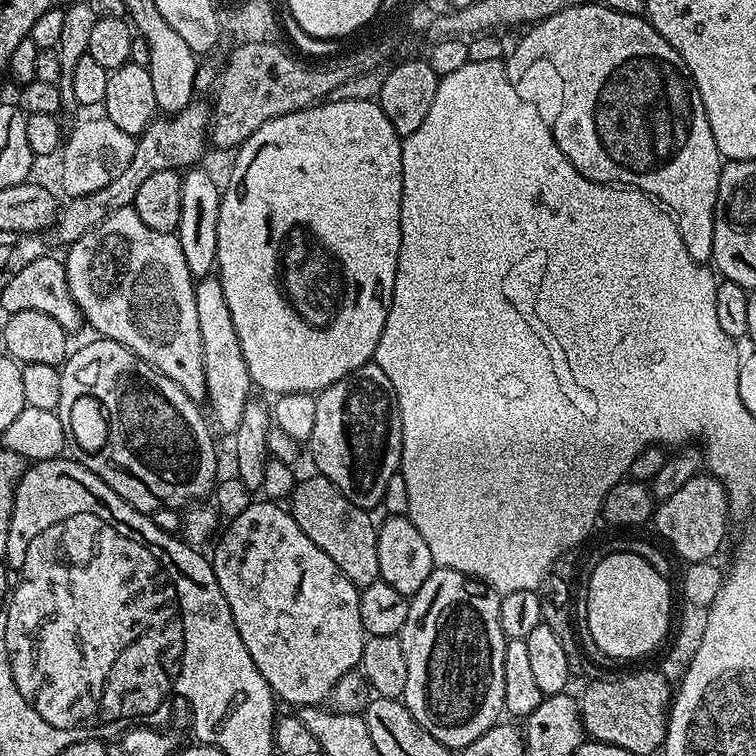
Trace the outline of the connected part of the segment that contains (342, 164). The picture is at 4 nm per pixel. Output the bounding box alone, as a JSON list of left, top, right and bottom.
[216,99,402,396]

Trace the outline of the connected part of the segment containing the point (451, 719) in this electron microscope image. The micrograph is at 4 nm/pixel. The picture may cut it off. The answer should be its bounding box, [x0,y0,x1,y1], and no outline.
[398,567,506,750]

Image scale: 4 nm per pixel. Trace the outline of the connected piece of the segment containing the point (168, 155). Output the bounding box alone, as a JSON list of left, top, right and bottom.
[50,102,210,246]

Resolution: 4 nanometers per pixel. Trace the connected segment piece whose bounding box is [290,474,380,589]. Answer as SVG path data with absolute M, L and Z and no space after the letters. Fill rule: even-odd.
M312 474L309 480L301 479L292 489L290 511L294 522L302 526L302 534L322 550L322 554L330 557L330 562L350 578L357 588L370 586L370 582L380 579L378 570L378 531L377 525L365 509L360 508L346 494L342 494L325 476Z

